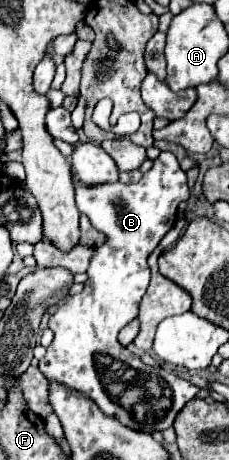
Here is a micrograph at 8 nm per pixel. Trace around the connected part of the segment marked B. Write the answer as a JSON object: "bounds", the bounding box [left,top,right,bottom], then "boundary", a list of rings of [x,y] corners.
{"bounds":[39,152,199,434],"boundary":[[[161,152],[153,168],[135,184],[113,182],[87,188],[75,178],[77,208],[107,236],[107,242],[91,258],[87,270],[89,280],[83,292],[67,298],[51,314],[49,328],[55,332],[55,338],[43,360],[39,360],[39,370],[47,378],[87,394],[99,404],[105,416],[117,418],[123,426],[147,434],[173,426],[179,410],[199,388],[167,374],[163,368],[135,368],[131,364],[133,354],[119,346],[117,334],[137,316],[139,298],[145,294],[149,282],[147,258],[173,228],[177,206],[187,198],[187,174],[171,152]]]}

